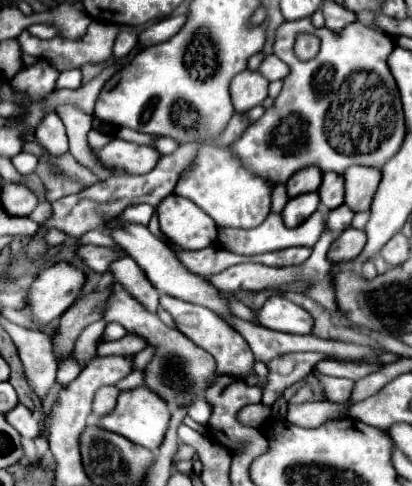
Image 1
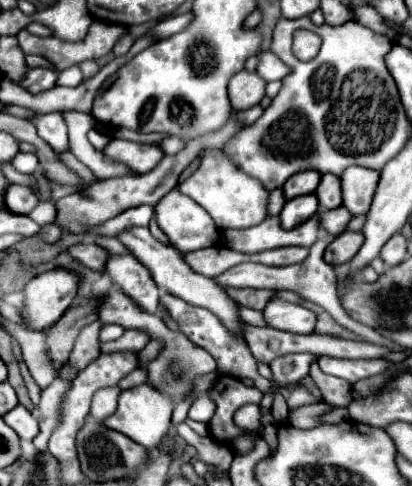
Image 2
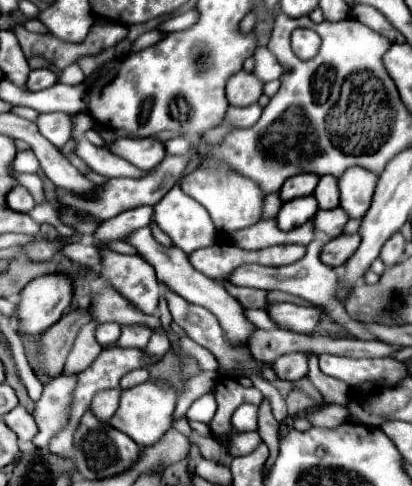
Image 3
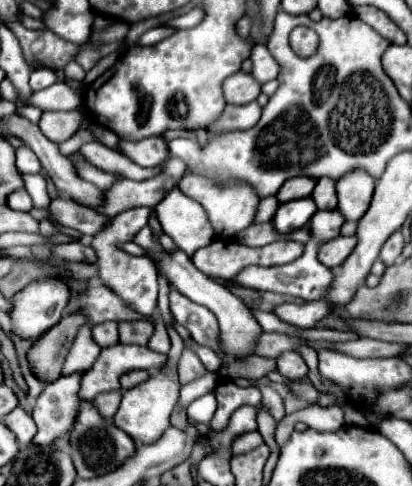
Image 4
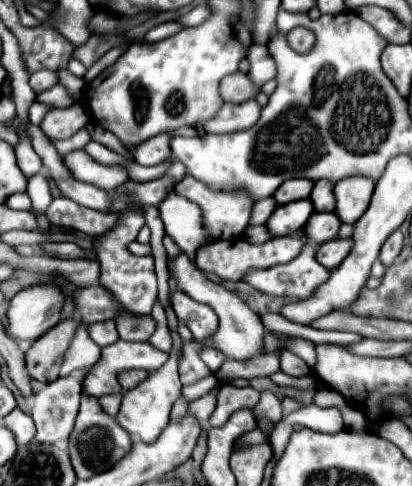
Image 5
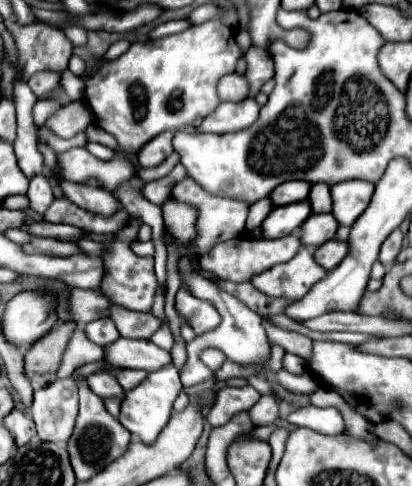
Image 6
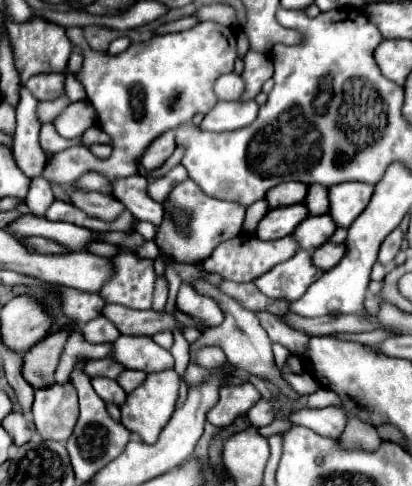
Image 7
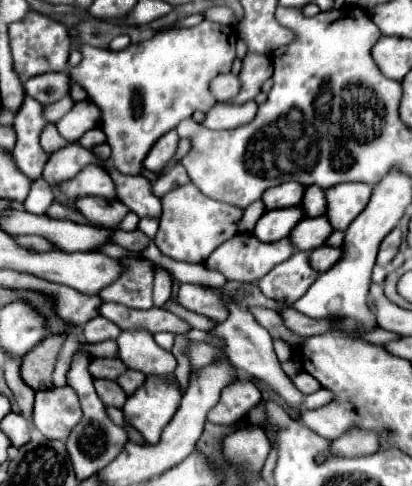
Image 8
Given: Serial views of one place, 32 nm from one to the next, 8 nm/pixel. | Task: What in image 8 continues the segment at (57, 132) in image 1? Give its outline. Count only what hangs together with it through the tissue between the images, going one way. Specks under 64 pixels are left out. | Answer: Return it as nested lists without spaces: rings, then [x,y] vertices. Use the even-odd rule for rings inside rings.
[[[90,100],[78,102],[78,104],[74,104],[74,110],[68,112],[66,118],[56,122],[56,128],[64,140],[78,142],[78,138],[84,132],[98,126],[98,112],[100,112],[100,108],[96,108],[94,102],[90,102]]]

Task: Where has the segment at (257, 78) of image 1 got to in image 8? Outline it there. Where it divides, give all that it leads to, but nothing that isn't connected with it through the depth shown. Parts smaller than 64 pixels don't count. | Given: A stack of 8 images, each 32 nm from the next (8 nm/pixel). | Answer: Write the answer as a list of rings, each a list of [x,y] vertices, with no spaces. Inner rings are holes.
[[[220,74],[210,82],[210,92],[218,102],[234,98],[238,90],[240,90],[240,82],[238,82],[238,76],[234,74]]]

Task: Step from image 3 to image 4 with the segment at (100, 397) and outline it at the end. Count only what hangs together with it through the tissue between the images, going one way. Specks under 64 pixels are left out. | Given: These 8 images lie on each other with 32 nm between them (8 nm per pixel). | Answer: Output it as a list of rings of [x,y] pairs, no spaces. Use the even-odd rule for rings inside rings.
[[[104,392],[94,398],[94,404],[96,404],[98,412],[104,412],[104,416],[112,418],[118,412],[120,400],[122,400],[122,392]]]

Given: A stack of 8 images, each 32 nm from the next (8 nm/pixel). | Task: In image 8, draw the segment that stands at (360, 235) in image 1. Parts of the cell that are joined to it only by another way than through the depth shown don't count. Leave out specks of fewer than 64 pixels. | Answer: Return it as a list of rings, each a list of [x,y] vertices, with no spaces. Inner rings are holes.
[[[324,244],[324,246],[310,252],[310,266],[318,272],[326,272],[328,268],[332,268],[336,264],[340,254],[342,254],[340,248],[330,248]]]

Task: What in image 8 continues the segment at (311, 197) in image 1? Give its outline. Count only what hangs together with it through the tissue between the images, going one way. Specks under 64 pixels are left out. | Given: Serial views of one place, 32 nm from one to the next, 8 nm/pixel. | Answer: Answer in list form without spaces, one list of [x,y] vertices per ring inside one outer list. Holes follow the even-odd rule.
[[[300,206],[264,212],[262,218],[256,222],[254,236],[262,242],[276,242],[280,238],[286,238],[290,230],[296,226],[296,222],[302,218],[304,212],[300,212]]]

